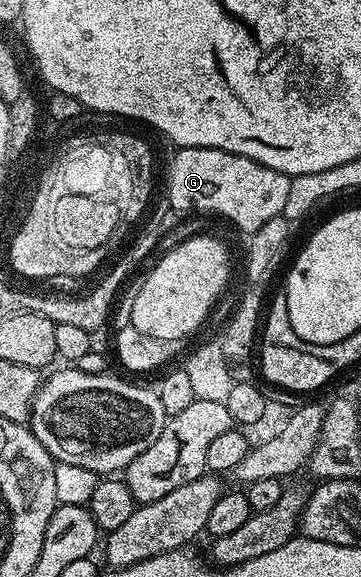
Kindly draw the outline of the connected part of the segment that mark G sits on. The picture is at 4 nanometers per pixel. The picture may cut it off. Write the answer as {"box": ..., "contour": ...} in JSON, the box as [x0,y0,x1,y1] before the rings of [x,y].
{"box":[167,146,290,227],"contour":[[[182,146],[176,153],[169,162],[167,201],[177,212],[202,210],[205,214],[217,214],[213,216],[220,216],[226,223],[254,227],[266,224],[284,211],[290,175],[215,148]]]}

